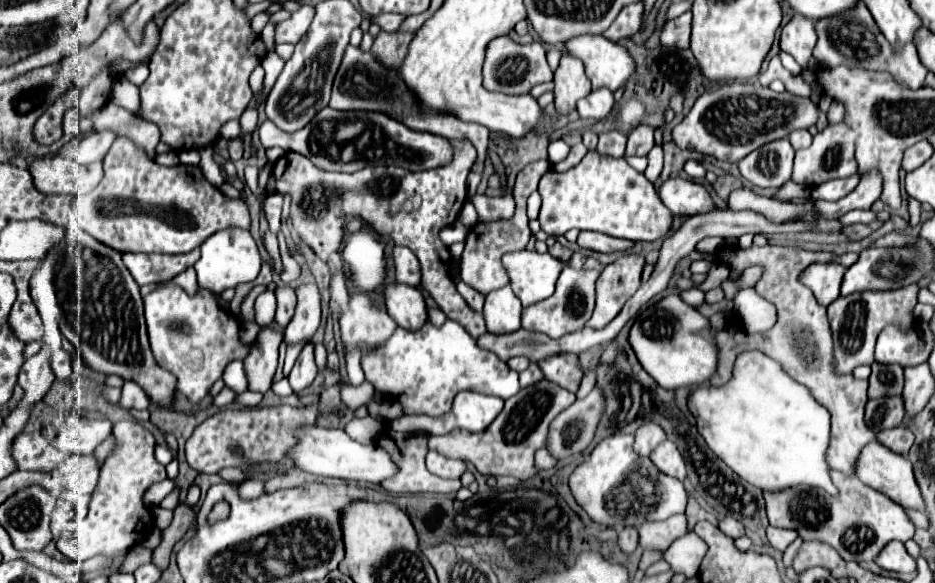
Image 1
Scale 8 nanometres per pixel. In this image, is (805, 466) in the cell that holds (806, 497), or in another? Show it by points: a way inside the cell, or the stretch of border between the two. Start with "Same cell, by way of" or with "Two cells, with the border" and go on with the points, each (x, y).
Two cells, with the border (779, 492), (781, 490), (791, 489), (793, 486), (807, 485), (808, 487), (815, 487), (826, 490), (830, 495), (833, 495), (834, 497)

